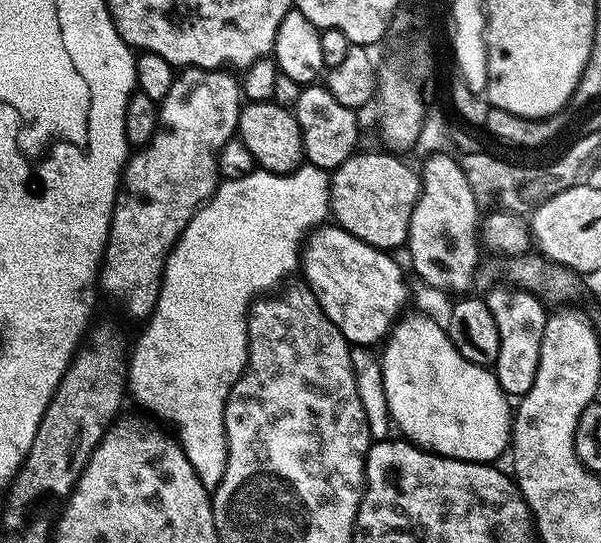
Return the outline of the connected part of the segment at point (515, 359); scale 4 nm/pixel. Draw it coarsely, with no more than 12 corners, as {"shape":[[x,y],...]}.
{"shape":[[505,284],[485,294],[501,349],[495,375],[508,396],[537,380],[549,310]]}

